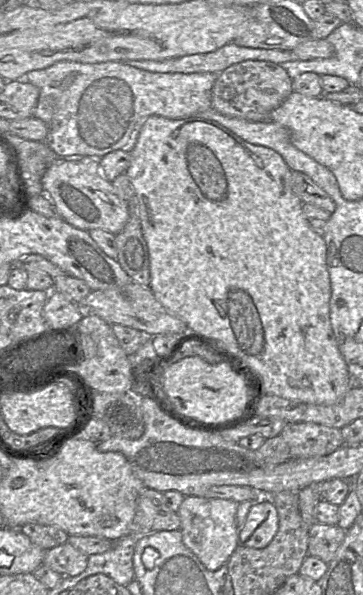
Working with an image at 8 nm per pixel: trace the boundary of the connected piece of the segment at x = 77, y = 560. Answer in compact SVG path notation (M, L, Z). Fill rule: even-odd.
M64 543L45 552L43 565L58 572L62 577L73 577L82 573L88 564L88 556Z

